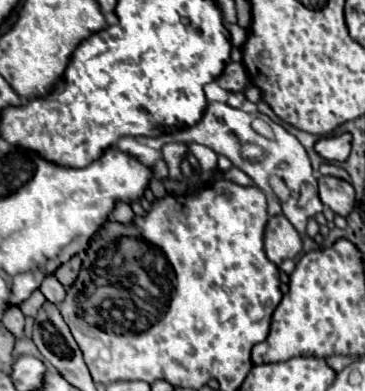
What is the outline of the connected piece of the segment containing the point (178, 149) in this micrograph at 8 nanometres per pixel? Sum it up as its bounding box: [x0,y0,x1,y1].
[161,143,187,177]

